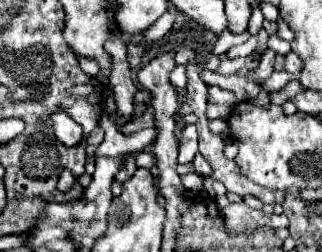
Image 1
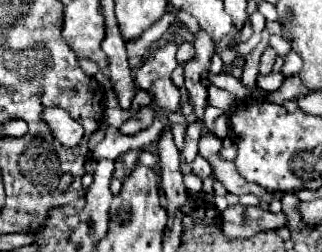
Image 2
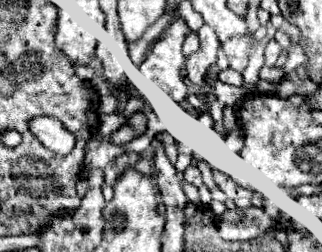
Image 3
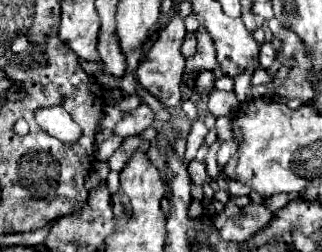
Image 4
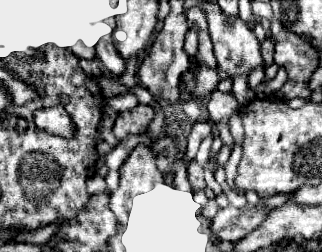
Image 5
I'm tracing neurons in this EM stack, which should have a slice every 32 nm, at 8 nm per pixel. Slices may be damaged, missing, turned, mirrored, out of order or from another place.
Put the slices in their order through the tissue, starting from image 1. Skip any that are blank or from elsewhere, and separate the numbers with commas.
1, 2, 3, 4, 5

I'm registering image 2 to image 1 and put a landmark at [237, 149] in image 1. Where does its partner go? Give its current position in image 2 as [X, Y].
[237, 149]

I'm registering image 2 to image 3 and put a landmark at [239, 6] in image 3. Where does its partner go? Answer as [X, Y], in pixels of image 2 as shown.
[235, 10]

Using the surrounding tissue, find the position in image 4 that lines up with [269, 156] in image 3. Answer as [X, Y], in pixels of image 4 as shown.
[264, 162]

